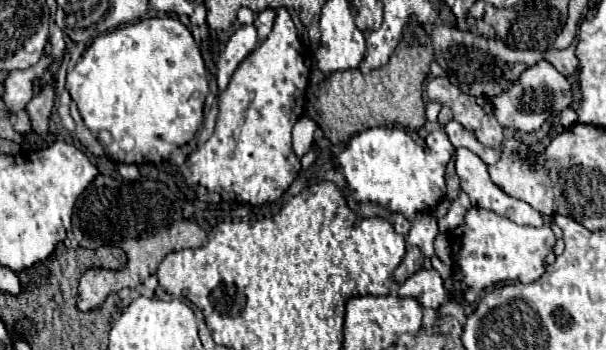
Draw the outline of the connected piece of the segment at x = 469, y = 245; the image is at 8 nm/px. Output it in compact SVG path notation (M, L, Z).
M471 207L465 213L465 221L451 233L451 241L459 239L459 247L453 255L453 279L467 289L461 293L465 303L475 303L481 291L503 281L533 283L545 273L545 257L555 245L555 235L549 225L527 227L509 221L493 211Z

